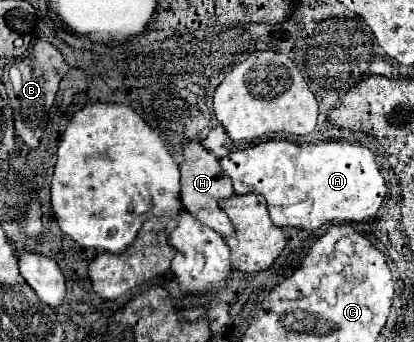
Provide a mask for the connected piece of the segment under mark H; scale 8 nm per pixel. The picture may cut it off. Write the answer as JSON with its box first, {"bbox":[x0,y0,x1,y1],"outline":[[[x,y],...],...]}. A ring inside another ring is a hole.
{"bbox":[180,140,234,236],"outline":[[[192,140],[184,146],[182,150],[184,162],[180,164],[180,172],[182,172],[182,204],[190,210],[190,214],[194,214],[202,224],[210,226],[212,230],[216,230],[220,236],[230,236],[232,234],[232,222],[230,218],[222,212],[222,208],[218,206],[220,198],[230,198],[234,194],[232,190],[232,182],[230,178],[220,170],[220,162],[214,154],[210,154],[200,142]]]}

